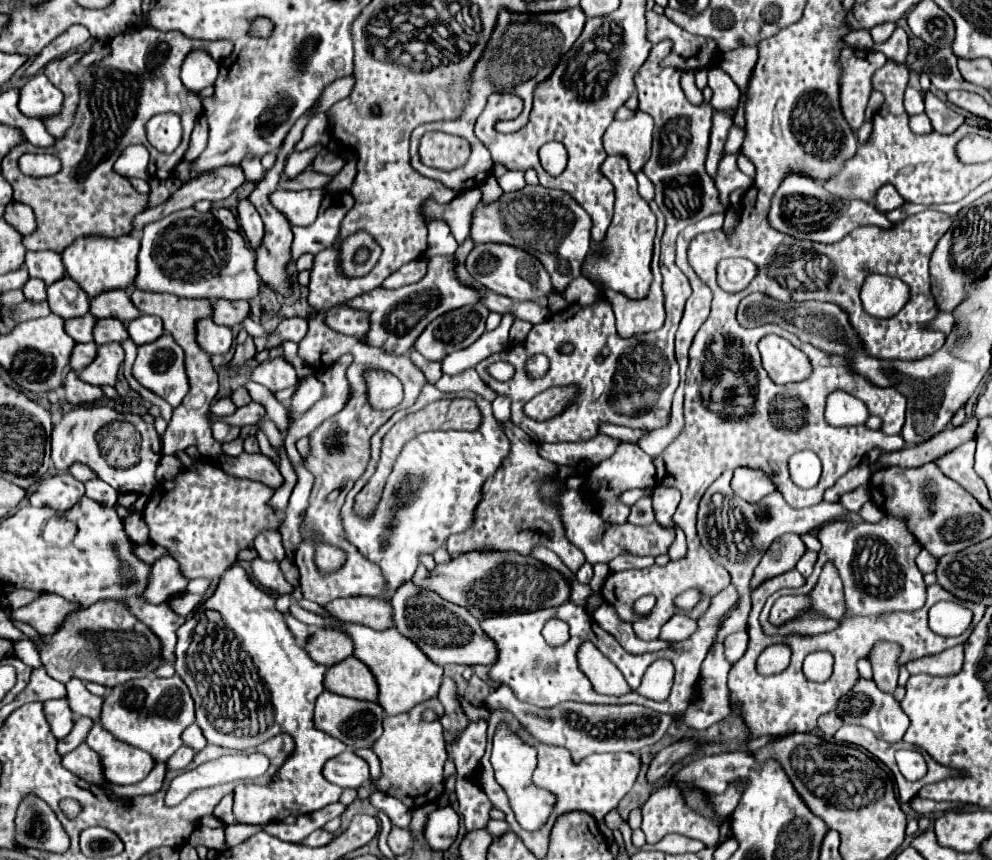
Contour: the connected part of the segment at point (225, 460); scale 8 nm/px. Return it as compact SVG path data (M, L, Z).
M244 452L236 458L220 456L220 468L234 478L246 478L246 480L268 484L272 490L276 490L284 484L280 470L264 454L246 454Z

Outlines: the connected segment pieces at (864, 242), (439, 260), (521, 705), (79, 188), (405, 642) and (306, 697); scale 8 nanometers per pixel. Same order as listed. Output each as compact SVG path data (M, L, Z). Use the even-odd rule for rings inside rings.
M924 210L920 214L908 216L900 224L895 224L893 231L883 230L878 226L858 226L836 244L814 246L818 254L826 254L836 270L826 290L820 292L818 300L832 302L848 314L848 320L868 356L878 360L920 360L942 348L946 336L938 330L926 330L930 320L934 320L938 314L934 296L930 292L928 260L934 246L946 234L950 224L950 214L938 210ZM868 274L886 274L900 278L904 284L908 284L910 300L896 316L874 318L864 312L862 302L858 300L858 292Z
M434 256L428 258L428 272L418 284L402 286L398 290L376 288L368 294L360 294L358 298L346 302L346 306L354 310L370 312L370 328L364 336L364 342L370 346L378 346L388 354L406 354L412 350L418 336L424 332L424 326L436 320L438 316L462 308L466 304L478 304L482 300L482 292L460 282L456 276L456 258L454 256Z
M498 686L492 694L484 698L486 710L508 710L522 728L526 728L538 742L564 746L572 752L574 760L582 760L594 752L636 752L652 742L658 742L668 726L676 720L672 714L660 714L638 704L582 704L582 702L562 702L552 708L536 708L514 696L510 686Z
M132 28L122 36L112 38L110 46L112 54L102 62L92 64L80 80L82 94L76 124L66 132L66 138L58 140L52 148L36 148L30 142L22 142L2 160L2 176L14 188L14 202L28 204L38 220L38 230L24 236L28 250L54 250L60 254L76 238L118 238L128 234L132 230L134 216L147 208L147 203L144 203L146 196L134 190L128 178L114 172L114 162L126 146L142 144L150 152L152 178L170 178L172 170L186 152L190 132L202 114L200 100L192 96L180 80L182 62L192 50L204 50L216 62L224 60L234 50L230 40L190 40L180 32L162 34L154 28ZM160 112L180 114L182 140L172 154L158 152L146 140L146 122ZM28 152L56 154L62 162L62 170L48 178L32 178L22 174L18 168L18 158Z
M298 604L290 606L290 614L304 624L342 628L344 632L348 632L348 636L352 636L356 658L360 658L364 664L368 664L368 668L374 672L374 676L378 680L378 690L380 690L378 702L386 714L390 714L390 716L404 714L404 712L412 710L416 704L426 702L438 694L438 688L442 684L442 666L436 666L432 660L428 660L428 656L412 640L402 636L396 628L378 632L378 630L366 628L362 624L340 624L340 622L334 622L328 618L320 618L318 614L312 614L312 612L300 608Z
M230 566L220 576L214 594L206 602L202 602L176 632L178 642L174 650L174 668L192 692L192 698L196 702L196 724L200 726L208 742L224 748L230 748L234 744L252 744L254 748L260 742L282 732L290 734L296 742L294 752L288 756L282 768L276 770L276 774L266 786L238 784L234 788L234 818L240 824L270 824L286 816L314 812L338 802L342 794L340 786L328 782L322 776L322 768L330 758L344 752L346 744L332 738L326 732L316 730L312 722L314 702L326 690L326 666L314 662L308 656L308 652L296 644L294 634L286 626L284 614L276 610L274 602L276 596L272 592L258 588L242 566Z

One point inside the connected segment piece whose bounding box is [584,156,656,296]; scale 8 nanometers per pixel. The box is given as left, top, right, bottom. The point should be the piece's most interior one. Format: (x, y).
(626, 267)

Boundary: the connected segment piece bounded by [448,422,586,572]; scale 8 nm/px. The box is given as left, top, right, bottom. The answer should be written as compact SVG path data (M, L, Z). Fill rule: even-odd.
M506 422L504 430L510 440L510 454L504 458L504 466L500 466L492 478L484 482L482 498L476 506L470 528L448 538L448 552L458 556L462 552L492 546L494 550L516 550L528 556L536 544L544 544L548 550L558 554L572 572L576 572L586 562L586 556L566 538L558 506L540 498L542 484L556 484L558 466L540 458L538 444L534 444L524 430L516 428L512 422Z

